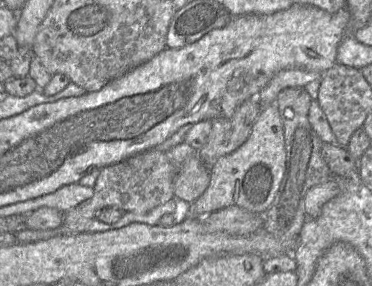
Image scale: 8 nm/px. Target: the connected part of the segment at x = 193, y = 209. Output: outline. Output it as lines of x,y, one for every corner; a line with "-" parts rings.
276,103
263,106
247,140
235,151
220,157
211,167
210,183
204,193
186,208
186,218
202,218
229,206
238,206
250,212
264,213
271,206
285,172
286,152
284,128

